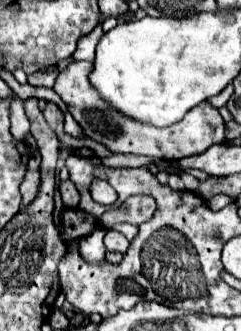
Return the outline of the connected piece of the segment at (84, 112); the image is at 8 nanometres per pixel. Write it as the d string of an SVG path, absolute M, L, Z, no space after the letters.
M71 62L63 72L59 72L53 90L67 104L67 110L83 128L87 138L101 142L109 152L113 154L131 152L131 154L143 154L143 156L161 158L161 160L181 160L193 154L201 154L211 144L219 144L225 140L223 118L219 110L213 108L209 102L201 102L199 106L189 110L189 114L185 114L181 122L167 128L157 128L121 114L113 104L101 98L101 94L89 82L91 70L93 70L93 62Z

